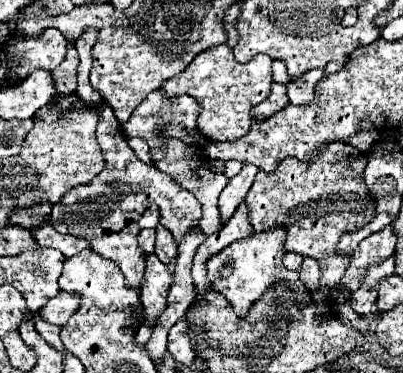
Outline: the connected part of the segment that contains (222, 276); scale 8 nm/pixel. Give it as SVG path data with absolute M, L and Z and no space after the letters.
M271 227L267 231L261 231L261 233L253 233L245 239L239 239L235 243L231 243L227 249L223 249L221 255L217 255L215 259L221 259L221 265L217 265L217 269L221 273L209 273L209 281L211 281L211 287L219 293L223 293L227 297L227 301L233 305L235 313L239 317L245 317L251 303L255 299L259 299L259 295L263 295L263 291L267 287L271 287L273 281L277 279L285 279L289 283L289 287L293 291L297 291L299 295L299 301L303 305L311 303L311 293L307 293L307 289L303 287L303 283L299 283L299 275L295 271L289 271L285 269L283 265L283 255L287 253L285 251L285 237L287 237L287 227Z

